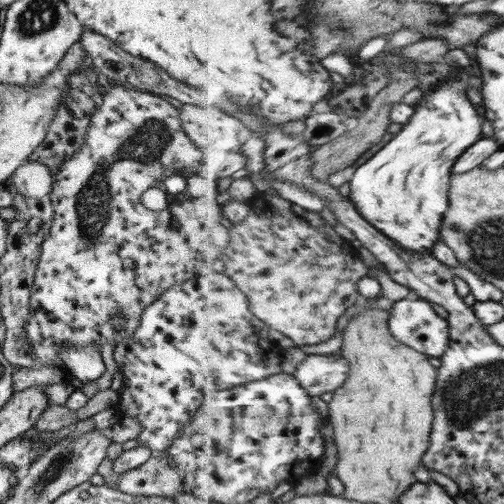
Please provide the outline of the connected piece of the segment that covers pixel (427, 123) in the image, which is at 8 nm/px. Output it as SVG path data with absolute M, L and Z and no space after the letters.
M456 78L448 82L443 82L440 86L437 85L432 90L427 92L425 96L416 104L415 112L407 124L402 125L402 129L397 133L396 137L390 140L380 151L376 152L366 163L361 165L353 172L350 180L351 193L349 198L355 202L357 210L366 218L375 228L383 231L388 237L396 240L404 249L414 253L431 253L434 251L435 243L442 238L442 222L445 218L447 209L450 207L450 188L453 168L458 163L458 158L467 153L479 139L483 137L482 109L478 104L471 102L471 98L467 96L467 88L465 78Z

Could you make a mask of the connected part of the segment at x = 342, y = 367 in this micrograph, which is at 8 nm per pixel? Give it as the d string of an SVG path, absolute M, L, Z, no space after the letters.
M339 349L335 354L313 354L297 367L293 376L314 398L325 392L334 393L349 376L349 361Z

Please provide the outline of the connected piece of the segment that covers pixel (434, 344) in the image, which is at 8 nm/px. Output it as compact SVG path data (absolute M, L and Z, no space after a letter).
M409 295L395 302L390 311L390 329L394 335L405 344L411 345L419 352L427 353L430 357L441 359L450 347L450 325L448 318L441 318L431 302Z

